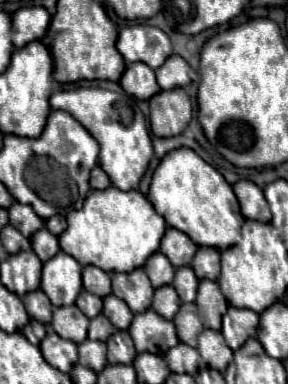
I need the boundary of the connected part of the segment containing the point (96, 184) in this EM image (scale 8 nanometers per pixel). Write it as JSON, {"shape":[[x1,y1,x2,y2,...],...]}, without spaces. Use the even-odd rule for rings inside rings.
{"shape":[[95,167,91,171,91,181,89,183,91,183,91,189,107,189,111,185,109,177,105,175,105,171,101,167]]}

